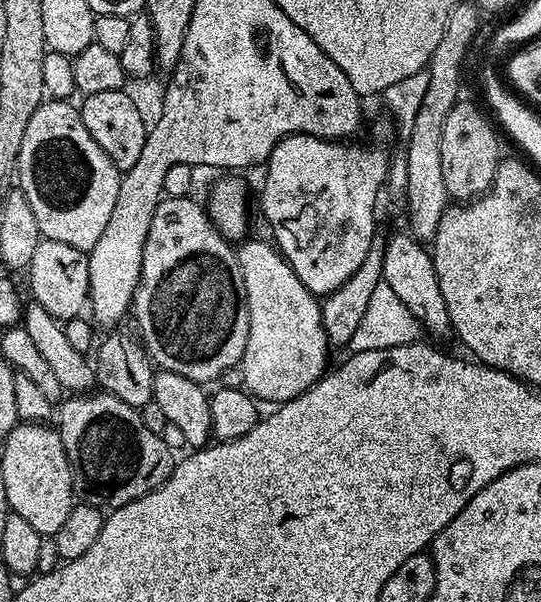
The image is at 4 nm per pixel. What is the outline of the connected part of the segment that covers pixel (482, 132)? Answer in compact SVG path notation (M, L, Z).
M460 99L442 123L438 167L446 181L449 198L456 203L475 201L477 197L487 193L502 160L500 141L496 138L497 126L484 118L485 110L481 109L465 99Z

